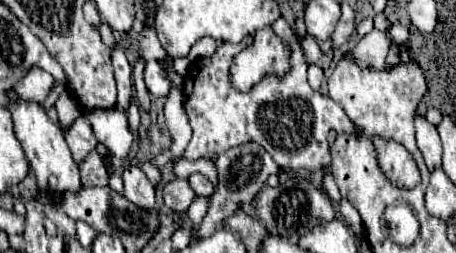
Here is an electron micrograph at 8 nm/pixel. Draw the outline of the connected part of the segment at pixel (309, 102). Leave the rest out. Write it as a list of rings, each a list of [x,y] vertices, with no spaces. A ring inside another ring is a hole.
[[[278,18],[272,24],[274,34],[290,48],[290,70],[284,76],[266,76],[262,82],[256,82],[250,92],[234,90],[230,82],[230,66],[246,46],[254,40],[246,36],[240,44],[222,42],[210,58],[200,58],[192,62],[188,76],[184,78],[184,108],[194,130],[192,140],[184,152],[186,160],[216,160],[218,154],[242,146],[248,142],[258,142],[280,168],[306,168],[322,170],[330,164],[330,150],[326,136],[330,130],[352,132],[354,126],[344,114],[344,110],[328,96],[322,96],[318,90],[312,90],[306,80],[308,64],[300,48],[300,38],[292,26]]]

